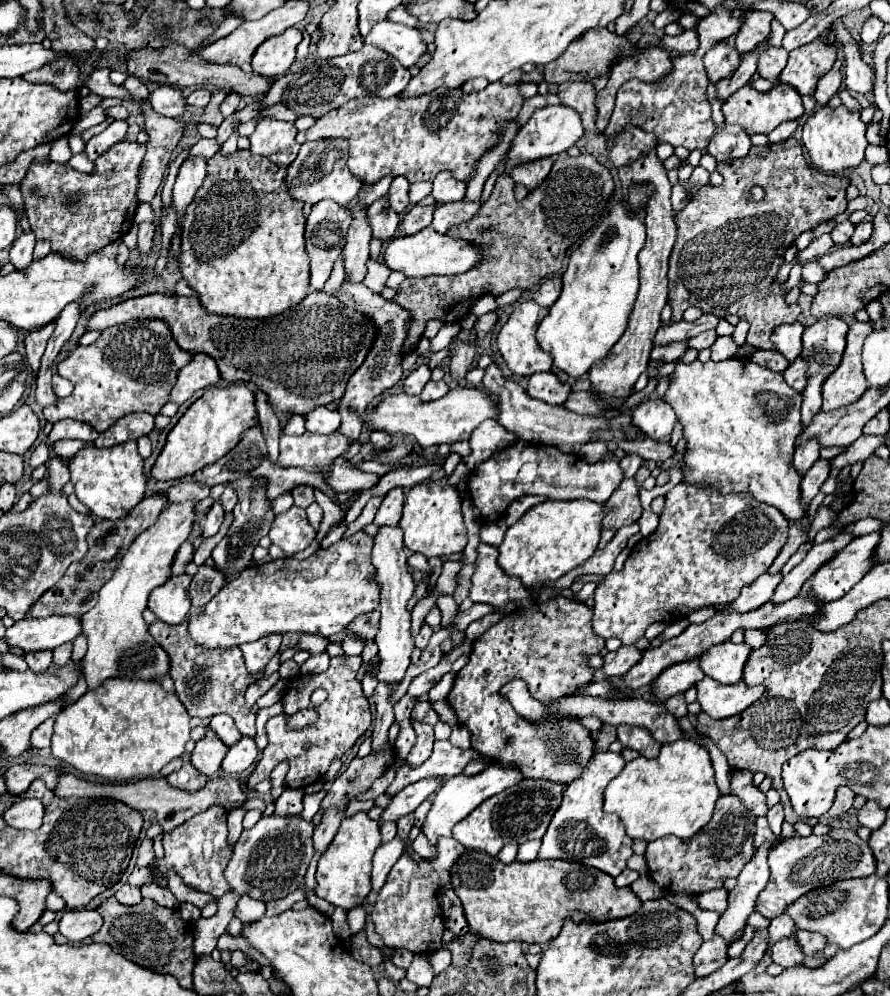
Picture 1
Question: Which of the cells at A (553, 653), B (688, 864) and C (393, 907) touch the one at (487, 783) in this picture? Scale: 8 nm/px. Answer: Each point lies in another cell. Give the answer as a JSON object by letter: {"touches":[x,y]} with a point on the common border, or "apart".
{"A":{"touches":[508,767]},"B":"apart","C":{"touches":[442,838]}}

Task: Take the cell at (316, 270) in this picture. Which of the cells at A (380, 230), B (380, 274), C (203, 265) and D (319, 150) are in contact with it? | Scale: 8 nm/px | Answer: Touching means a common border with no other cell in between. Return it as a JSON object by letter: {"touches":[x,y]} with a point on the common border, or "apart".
{"A":"apart","B":"apart","C":{"touches":[306,254]},"D":{"touches":[333,201]}}

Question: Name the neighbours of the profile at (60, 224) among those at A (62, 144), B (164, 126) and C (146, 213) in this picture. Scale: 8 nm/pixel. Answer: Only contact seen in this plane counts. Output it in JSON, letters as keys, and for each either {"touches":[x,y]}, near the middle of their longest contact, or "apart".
{"A":{"touches":[56,162]},"B":{"touches":[138,174]},"C":{"touches":[135,212]}}

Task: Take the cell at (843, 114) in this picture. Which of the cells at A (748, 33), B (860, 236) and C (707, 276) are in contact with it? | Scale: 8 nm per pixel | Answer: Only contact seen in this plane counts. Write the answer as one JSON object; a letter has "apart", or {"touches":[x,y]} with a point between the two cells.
{"A":"apart","B":"apart","C":{"touches":[816,166]}}

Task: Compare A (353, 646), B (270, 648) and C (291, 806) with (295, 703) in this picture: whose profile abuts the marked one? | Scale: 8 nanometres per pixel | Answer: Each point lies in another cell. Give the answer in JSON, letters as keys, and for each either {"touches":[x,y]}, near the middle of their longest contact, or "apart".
{"A":{"touches":[352,655]},"B":"apart","C":{"touches":[295,788]}}

